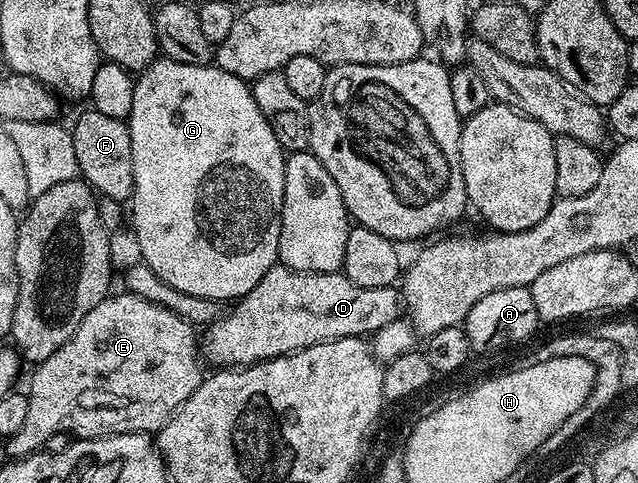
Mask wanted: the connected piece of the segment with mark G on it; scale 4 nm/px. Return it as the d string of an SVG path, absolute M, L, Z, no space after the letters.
M166 62L159 72L147 70L134 81L132 94L132 114L128 121L132 134L132 174L134 175L134 236L138 239L138 252L141 263L148 265L168 286L180 290L184 294L192 294L196 298L208 298L219 302L236 302L252 286L268 274L268 270L278 263L278 243L280 242L280 218L284 202L284 166L286 156L280 142L276 142L276 134L272 134L272 126L268 126L268 118L260 114L260 106L256 106L251 85L247 81L236 78L217 66L185 64L184 62Z

